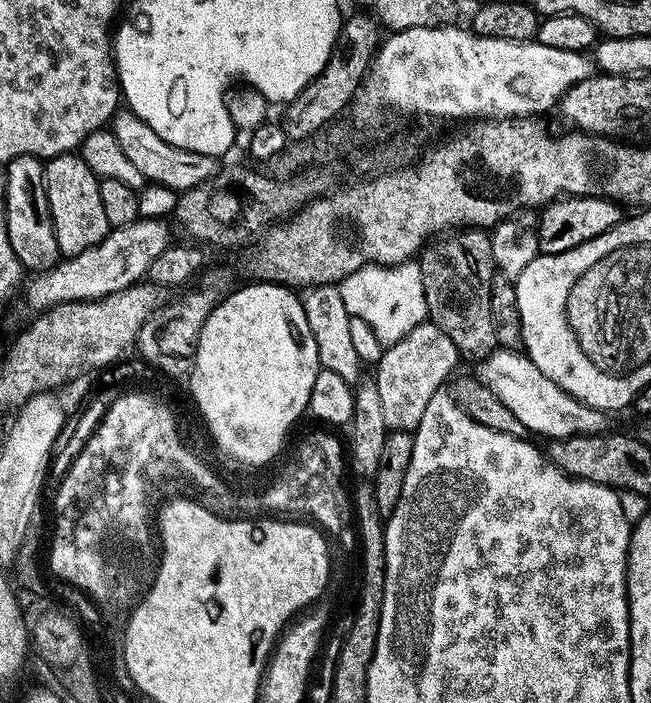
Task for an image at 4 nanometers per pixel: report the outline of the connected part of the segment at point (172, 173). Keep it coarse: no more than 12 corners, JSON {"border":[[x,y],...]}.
{"border":[[117,111],[110,130],[145,181],[179,194],[206,182],[217,161],[170,146]]}

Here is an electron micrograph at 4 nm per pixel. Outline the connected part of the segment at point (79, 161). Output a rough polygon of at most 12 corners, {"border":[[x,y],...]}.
{"border":[[78,154],[51,157],[44,181],[61,257],[110,229],[100,180]]}

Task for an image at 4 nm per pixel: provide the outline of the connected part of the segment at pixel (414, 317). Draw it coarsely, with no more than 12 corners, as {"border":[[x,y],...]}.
{"border":[[419,263],[366,264],[346,310],[386,346],[428,320]]}

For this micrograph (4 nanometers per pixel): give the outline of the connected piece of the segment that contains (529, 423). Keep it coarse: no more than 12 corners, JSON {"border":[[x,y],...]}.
{"border":[[497,347],[478,379],[551,441],[609,427],[523,351]]}

